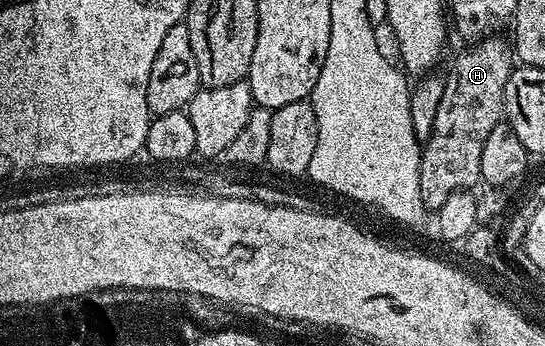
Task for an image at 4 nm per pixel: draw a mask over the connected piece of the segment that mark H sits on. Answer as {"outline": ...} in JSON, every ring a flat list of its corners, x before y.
{"outline":[[487,36,481,42,473,44,472,49,460,54,453,63,448,75,445,76,445,89,436,119,434,120,433,133,423,144,420,167,421,199,427,210,436,211,444,205,454,192,471,190,481,182,480,164,481,154,484,151,484,142,489,133,500,122,503,122,506,105,506,87,508,77,514,68,514,54,511,44,506,40,498,39,499,36]]}

